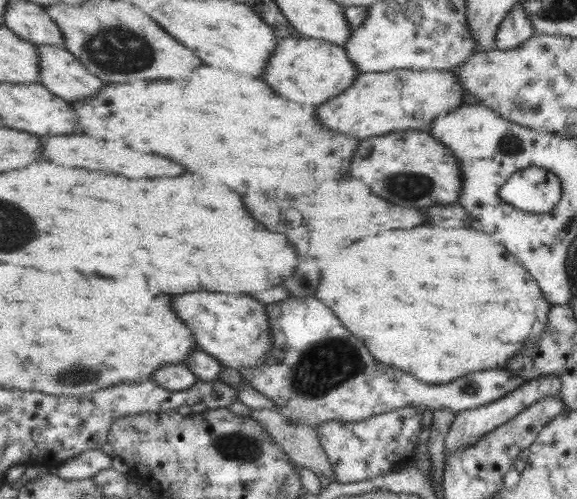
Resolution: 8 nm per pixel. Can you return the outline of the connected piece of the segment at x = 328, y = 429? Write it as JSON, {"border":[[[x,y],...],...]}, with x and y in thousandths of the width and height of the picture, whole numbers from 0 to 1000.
{"border":[[[698,816],[622,844],[567,842],[546,856],[553,892],[575,930],[586,968],[617,968],[678,946],[711,924],[721,896],[730,824]]]}

